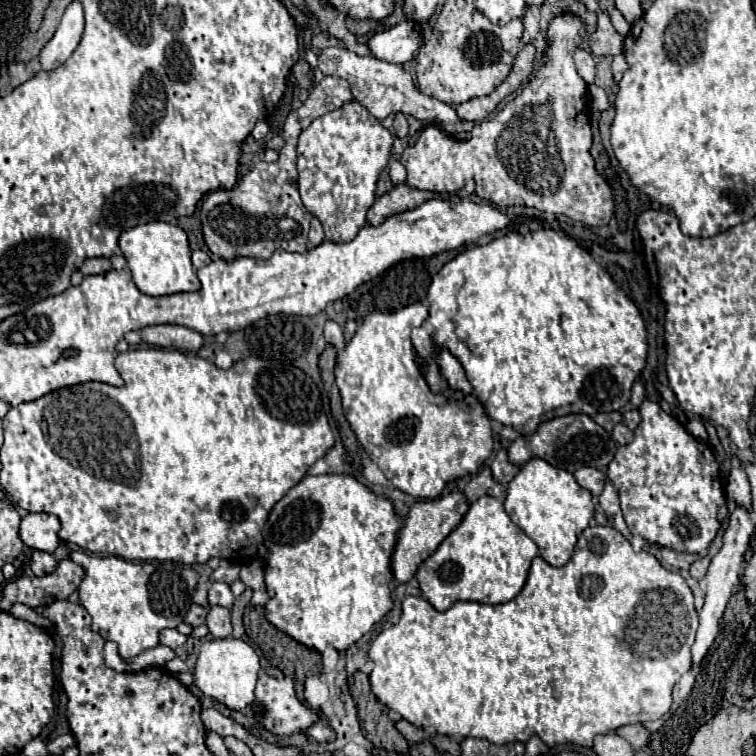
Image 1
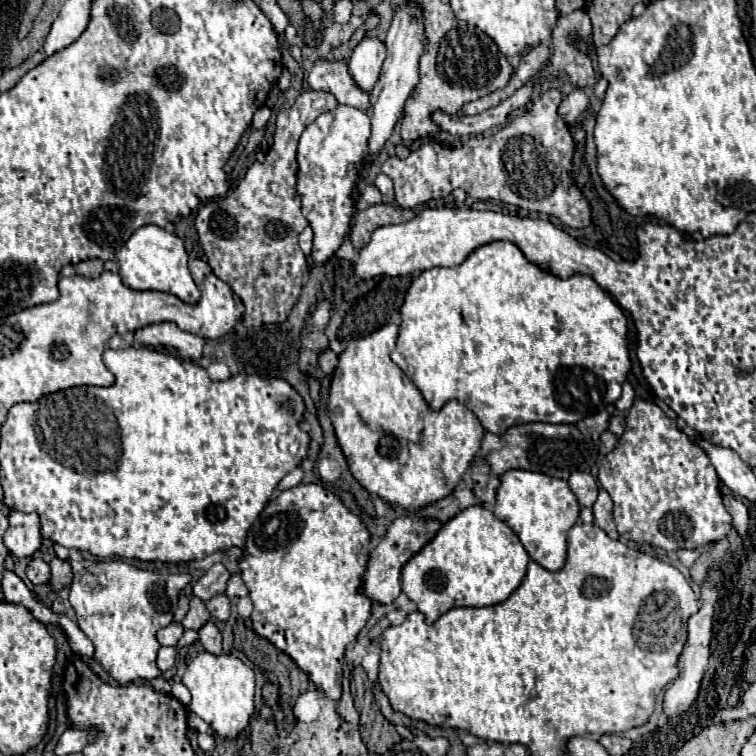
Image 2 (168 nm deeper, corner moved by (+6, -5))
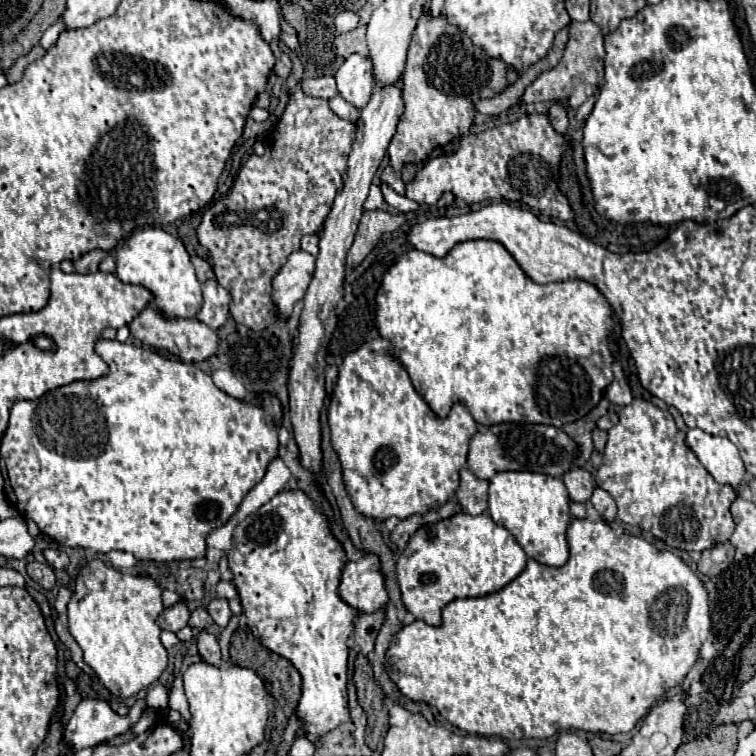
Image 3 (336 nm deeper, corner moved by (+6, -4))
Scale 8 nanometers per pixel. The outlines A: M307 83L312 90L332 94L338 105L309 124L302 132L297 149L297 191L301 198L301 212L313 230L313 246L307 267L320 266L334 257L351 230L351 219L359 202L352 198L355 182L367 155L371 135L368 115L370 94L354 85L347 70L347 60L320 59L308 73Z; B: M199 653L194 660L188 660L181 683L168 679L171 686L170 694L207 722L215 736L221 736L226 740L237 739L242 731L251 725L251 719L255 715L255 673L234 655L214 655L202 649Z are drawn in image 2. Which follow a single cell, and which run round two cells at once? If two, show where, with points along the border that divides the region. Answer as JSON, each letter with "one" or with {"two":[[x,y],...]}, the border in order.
{"A":{"two":[[338,104],[344,103],[367,111]]},"B":{"two":[[181,681],[191,696],[187,706]]}}

